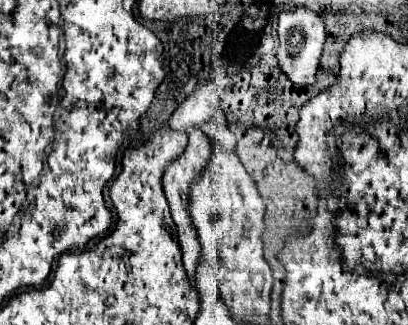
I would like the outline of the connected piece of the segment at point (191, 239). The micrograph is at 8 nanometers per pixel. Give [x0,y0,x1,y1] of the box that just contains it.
[163,130,211,288]

